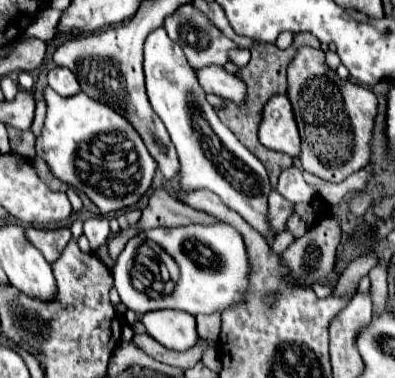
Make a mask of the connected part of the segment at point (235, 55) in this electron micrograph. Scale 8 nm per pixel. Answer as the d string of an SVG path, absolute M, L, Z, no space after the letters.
M232 49L232 51L228 53L228 57L230 57L230 61L232 61L234 65L238 65L238 67L246 67L246 65L248 65L248 61L250 61L250 51Z

